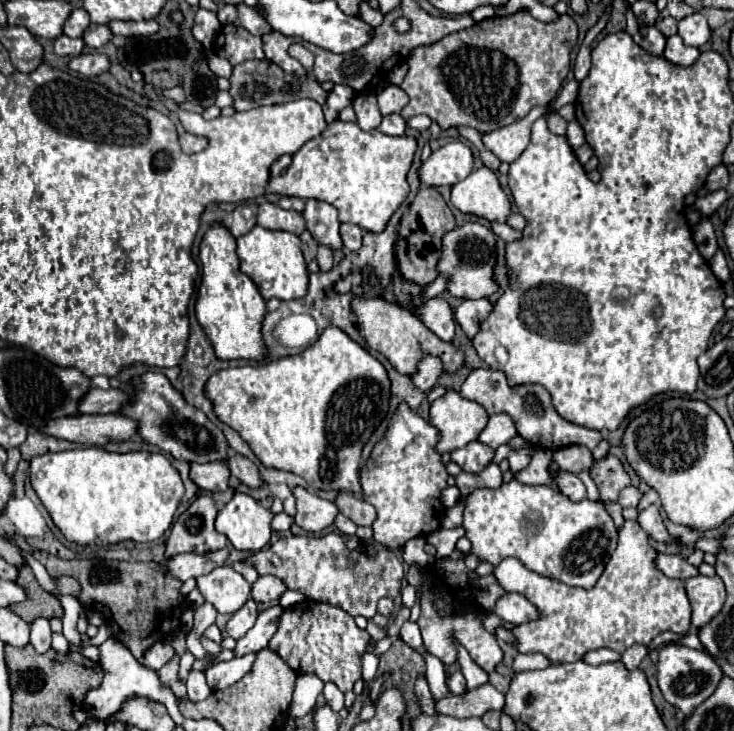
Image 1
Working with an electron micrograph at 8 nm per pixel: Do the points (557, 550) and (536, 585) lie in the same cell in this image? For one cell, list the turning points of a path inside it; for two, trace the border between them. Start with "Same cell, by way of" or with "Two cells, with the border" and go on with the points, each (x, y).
Two cells, with the border (507, 558), (517, 558), (528, 570), (540, 574), (540, 576), (563, 582), (568, 586), (581, 588)

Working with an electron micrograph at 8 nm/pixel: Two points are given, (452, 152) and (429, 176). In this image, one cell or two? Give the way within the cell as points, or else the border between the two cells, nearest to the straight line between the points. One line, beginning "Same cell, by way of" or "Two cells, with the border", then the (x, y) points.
Same cell, by way of (430, 168)

